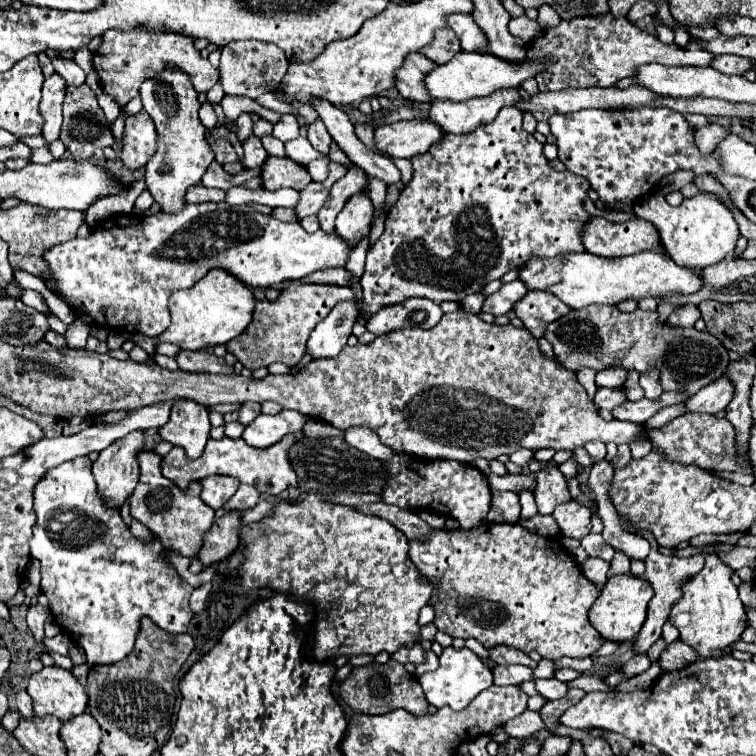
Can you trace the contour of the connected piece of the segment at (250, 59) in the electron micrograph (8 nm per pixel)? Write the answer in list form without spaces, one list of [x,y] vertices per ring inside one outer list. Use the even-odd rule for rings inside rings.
[[[236,41],[228,43],[228,47],[222,47],[222,59],[220,59],[220,83],[226,95],[240,95],[258,99],[262,93],[276,91],[280,85],[280,79],[286,75],[288,59],[280,47],[264,41]]]

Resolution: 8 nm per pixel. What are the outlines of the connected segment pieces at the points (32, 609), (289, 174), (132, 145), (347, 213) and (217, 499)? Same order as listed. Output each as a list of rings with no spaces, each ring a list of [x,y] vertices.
[[[30,605],[28,607],[28,615],[26,615],[26,625],[28,625],[28,629],[34,633],[34,637],[36,637],[36,641],[38,643],[42,643],[42,639],[44,639],[44,621],[50,617],[50,611],[46,609],[46,607],[42,607],[42,605]]]
[[[268,157],[262,167],[262,187],[268,191],[276,191],[282,187],[292,187],[296,191],[302,191],[300,187],[300,165],[292,163],[292,159],[280,159],[280,157]]]
[[[144,111],[126,119],[122,137],[122,163],[128,169],[140,169],[156,153],[156,127]]]
[[[356,193],[336,217],[336,235],[354,249],[370,233],[372,215],[372,201],[364,193]]]
[[[212,475],[208,479],[202,479],[202,501],[212,507],[212,509],[220,509],[226,505],[226,501],[236,493],[240,481],[232,479],[232,477],[220,477],[220,475]]]

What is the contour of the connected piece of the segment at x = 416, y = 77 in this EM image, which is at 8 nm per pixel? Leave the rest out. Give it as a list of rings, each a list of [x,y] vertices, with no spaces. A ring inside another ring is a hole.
[[[412,53],[406,55],[402,67],[396,71],[396,89],[402,97],[410,99],[410,101],[420,101],[420,103],[428,103],[428,95],[424,95],[424,75],[428,69],[436,67],[430,59],[426,59],[420,53]]]

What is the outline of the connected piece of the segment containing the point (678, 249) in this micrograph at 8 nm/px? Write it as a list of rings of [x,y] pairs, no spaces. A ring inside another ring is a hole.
[[[660,193],[646,195],[634,203],[634,215],[650,221],[658,229],[666,255],[676,265],[686,269],[708,267],[722,261],[724,257],[732,257],[740,235],[732,213],[712,193],[698,193],[692,199],[684,199],[678,207],[668,205]]]

